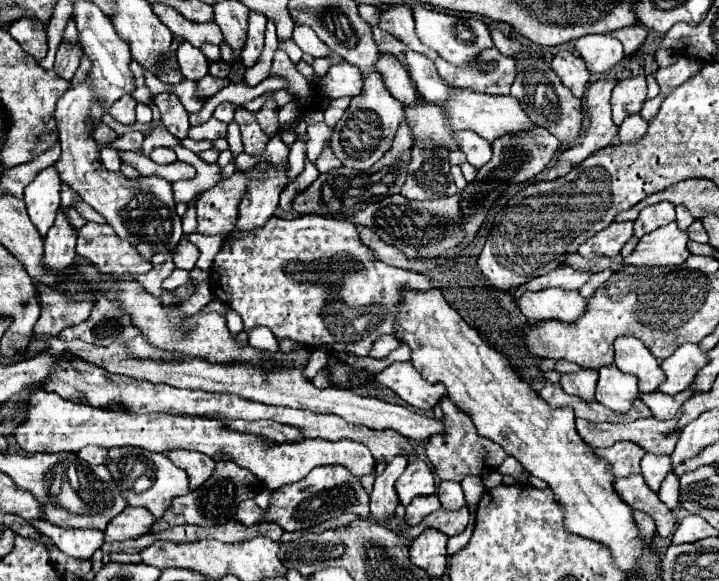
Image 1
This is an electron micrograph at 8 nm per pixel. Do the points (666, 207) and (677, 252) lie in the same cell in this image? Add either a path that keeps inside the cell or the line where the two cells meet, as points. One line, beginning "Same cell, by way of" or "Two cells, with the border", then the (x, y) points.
Two cells, with the border (639, 239), (654, 232), (658, 227), (666, 226), (675, 220)

